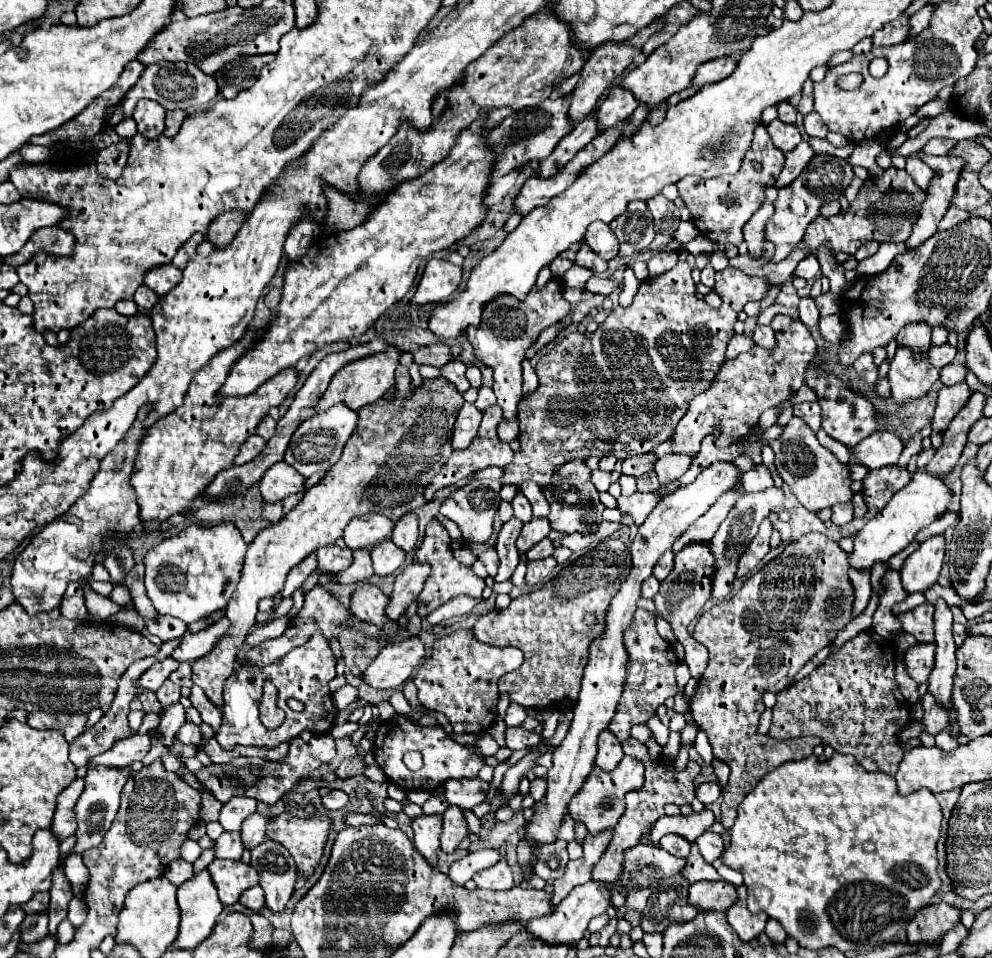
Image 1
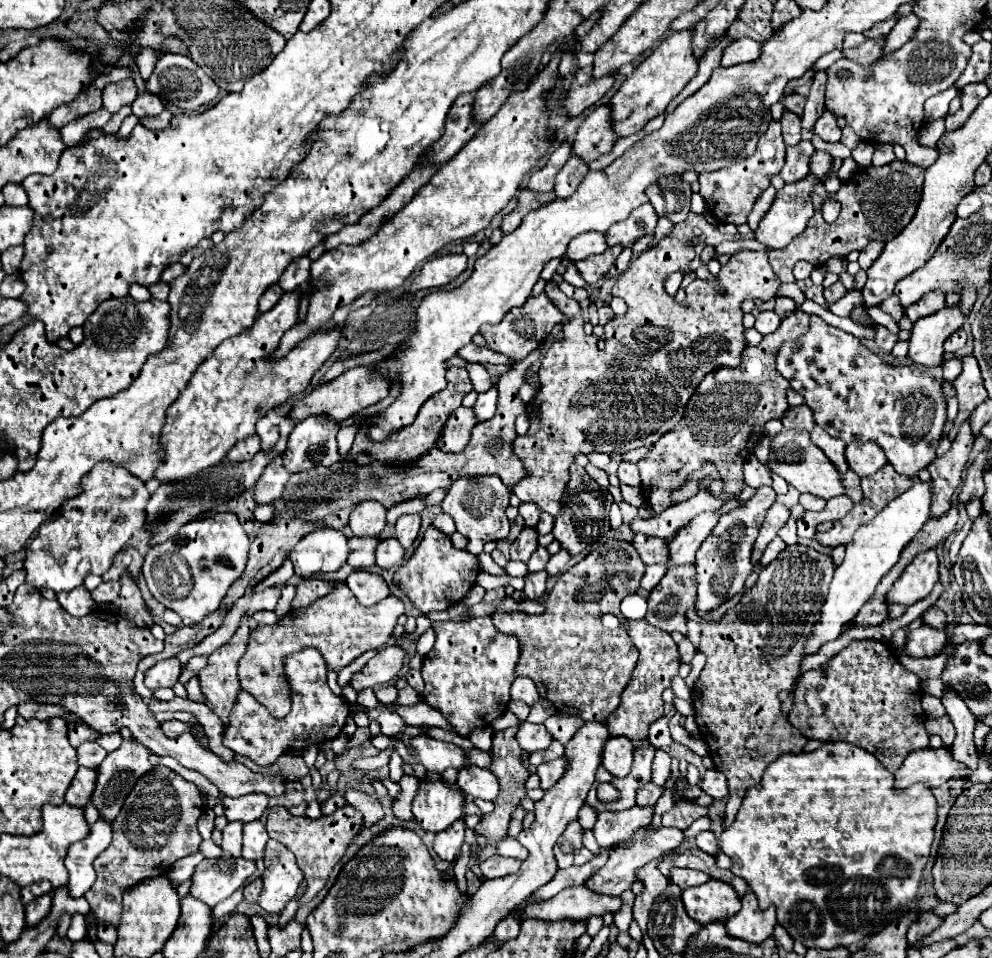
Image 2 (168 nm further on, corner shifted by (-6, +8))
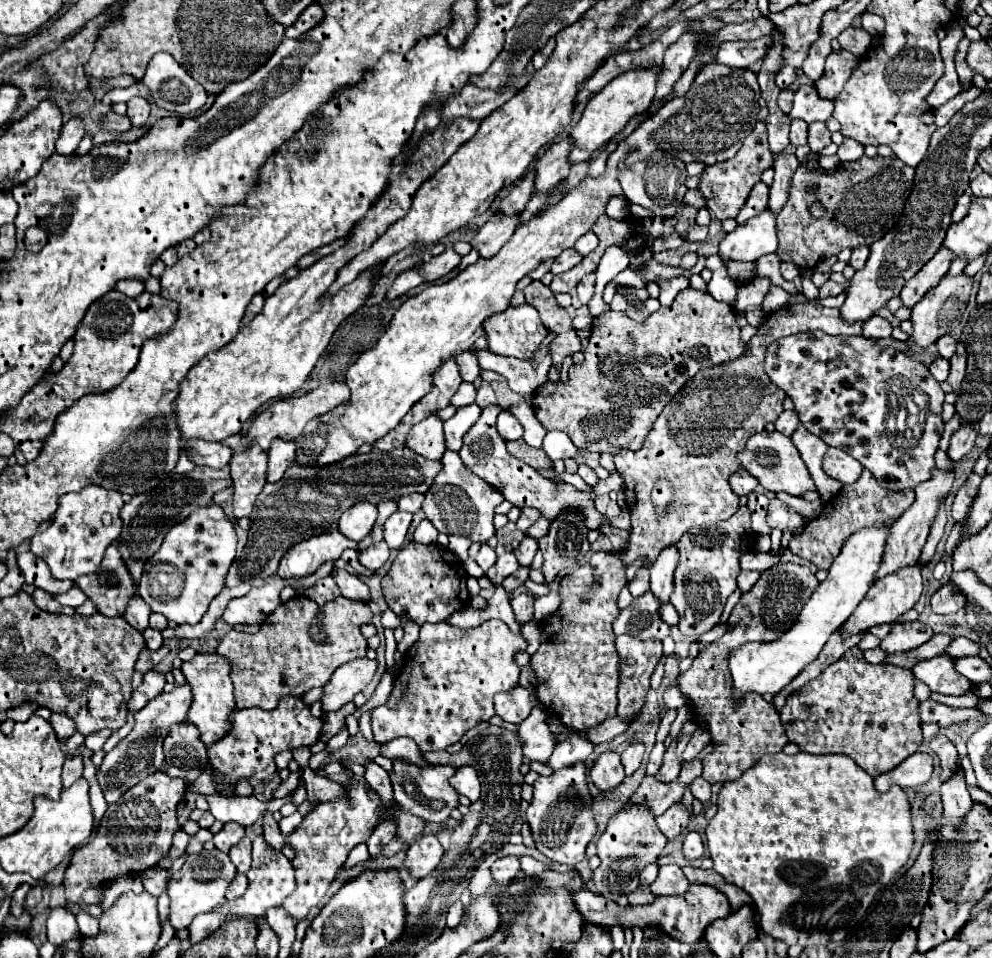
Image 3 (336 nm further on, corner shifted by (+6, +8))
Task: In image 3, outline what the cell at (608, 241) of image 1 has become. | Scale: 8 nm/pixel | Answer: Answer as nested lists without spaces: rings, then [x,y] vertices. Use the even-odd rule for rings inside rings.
[[[564,249],[556,259],[554,259],[554,263],[552,263],[552,273],[554,275],[558,275],[558,273],[564,273],[566,269],[572,269],[576,263],[580,263],[582,261],[582,255],[576,251],[576,249]]]

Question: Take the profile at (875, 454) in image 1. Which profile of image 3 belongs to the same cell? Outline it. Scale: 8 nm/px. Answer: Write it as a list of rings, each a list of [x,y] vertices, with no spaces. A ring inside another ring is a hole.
[[[830,447],[826,451],[822,465],[830,477],[836,477],[844,485],[852,485],[854,481],[858,481],[858,477],[864,471],[864,465],[860,461],[856,461],[852,455],[848,455],[846,451],[836,449],[836,447]]]

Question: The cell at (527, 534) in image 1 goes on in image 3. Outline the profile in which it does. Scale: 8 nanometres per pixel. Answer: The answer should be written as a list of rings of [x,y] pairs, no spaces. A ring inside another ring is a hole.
[[[506,551],[502,557],[498,557],[494,567],[486,571],[486,577],[490,577],[490,581],[496,585],[496,583],[502,583],[516,569],[518,569],[518,559],[516,559],[514,551]]]

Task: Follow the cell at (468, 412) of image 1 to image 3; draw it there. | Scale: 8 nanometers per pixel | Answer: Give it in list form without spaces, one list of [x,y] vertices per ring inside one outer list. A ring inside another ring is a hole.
[[[430,415],[428,419],[414,425],[414,429],[406,437],[406,445],[424,455],[426,459],[442,459],[446,451],[444,441],[444,421],[438,415]]]

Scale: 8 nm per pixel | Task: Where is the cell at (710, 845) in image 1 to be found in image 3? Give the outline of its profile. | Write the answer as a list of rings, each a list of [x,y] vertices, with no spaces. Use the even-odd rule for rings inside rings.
[[[688,833],[686,839],[684,839],[684,857],[694,861],[694,859],[700,859],[704,855],[704,845],[702,845],[702,839],[698,833]]]

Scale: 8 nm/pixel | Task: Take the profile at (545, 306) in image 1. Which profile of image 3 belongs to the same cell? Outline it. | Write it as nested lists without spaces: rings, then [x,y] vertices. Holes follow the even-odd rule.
[[[524,303],[488,317],[488,321],[484,321],[484,335],[492,353],[530,359],[548,331],[542,325],[538,311]]]

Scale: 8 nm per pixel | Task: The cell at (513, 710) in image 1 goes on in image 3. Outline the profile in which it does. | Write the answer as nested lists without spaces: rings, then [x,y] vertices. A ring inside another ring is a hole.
[[[516,687],[512,691],[498,693],[494,697],[496,715],[502,717],[508,723],[514,723],[514,725],[522,723],[536,703],[538,701],[536,701],[534,691],[532,689],[524,689],[524,687]]]

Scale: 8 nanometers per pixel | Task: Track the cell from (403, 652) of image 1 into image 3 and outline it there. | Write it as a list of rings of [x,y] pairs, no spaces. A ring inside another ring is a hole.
[[[358,657],[356,661],[340,665],[340,669],[336,669],[336,673],[330,677],[328,685],[324,685],[320,699],[324,713],[338,711],[342,705],[352,701],[358,691],[364,691],[364,687],[372,681],[376,669],[378,661],[368,657]]]

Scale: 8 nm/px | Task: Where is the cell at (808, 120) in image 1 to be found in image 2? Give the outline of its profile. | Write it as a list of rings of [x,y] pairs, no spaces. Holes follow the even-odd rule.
[[[824,111],[824,115],[816,121],[814,133],[820,135],[828,143],[838,143],[842,137],[842,131],[840,131],[840,127],[838,127],[838,123],[830,111]]]

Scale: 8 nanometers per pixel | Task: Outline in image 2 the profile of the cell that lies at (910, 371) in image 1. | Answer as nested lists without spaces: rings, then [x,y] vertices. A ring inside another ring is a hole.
[[[956,303],[954,307],[944,307],[938,313],[916,321],[912,327],[908,359],[924,367],[942,365],[944,341],[950,337],[950,333],[958,331],[966,319],[968,315],[962,313],[960,303]]]

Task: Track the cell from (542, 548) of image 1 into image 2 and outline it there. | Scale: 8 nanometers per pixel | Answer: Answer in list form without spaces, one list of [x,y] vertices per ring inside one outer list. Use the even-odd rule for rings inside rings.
[[[538,547],[534,551],[534,555],[530,557],[530,561],[528,561],[528,573],[538,573],[540,569],[544,569],[548,559],[550,559],[550,555],[548,555],[546,547]]]

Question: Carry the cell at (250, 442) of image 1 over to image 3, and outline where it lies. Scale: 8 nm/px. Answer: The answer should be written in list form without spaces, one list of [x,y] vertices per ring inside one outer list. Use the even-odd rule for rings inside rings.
[[[188,441],[186,455],[196,465],[208,465],[214,469],[222,469],[232,459],[232,449],[224,447],[222,443],[208,443],[208,441]]]

